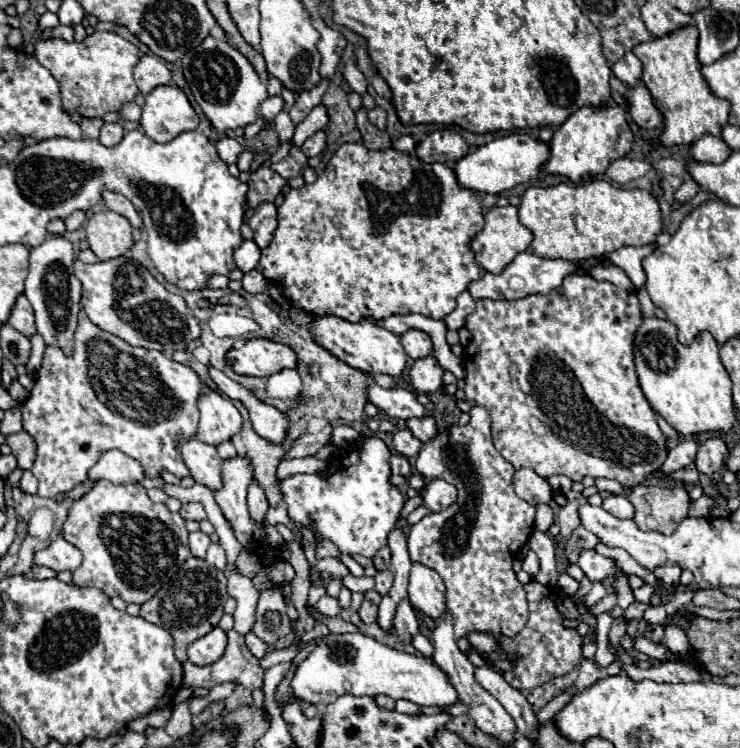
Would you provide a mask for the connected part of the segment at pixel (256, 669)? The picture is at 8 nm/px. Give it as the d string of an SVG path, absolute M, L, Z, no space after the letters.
M235 630L227 632L229 644L225 654L209 664L209 666L195 666L191 662L183 664L183 682L189 686L199 686L211 690L223 682L237 682L253 688L263 688L263 674L265 670L259 666L259 660L249 652L245 638Z

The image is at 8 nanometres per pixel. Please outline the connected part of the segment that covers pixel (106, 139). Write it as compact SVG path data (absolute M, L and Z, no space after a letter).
M115 122L115 124L103 124L101 136L99 136L99 142L101 142L101 144L113 146L113 144L117 144L121 138L123 138L123 126L121 126L121 122Z

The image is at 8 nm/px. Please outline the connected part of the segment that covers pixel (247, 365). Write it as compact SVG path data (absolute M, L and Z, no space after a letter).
M251 338L239 350L227 352L227 364L245 376L273 376L283 368L297 368L297 354L293 348L281 342Z

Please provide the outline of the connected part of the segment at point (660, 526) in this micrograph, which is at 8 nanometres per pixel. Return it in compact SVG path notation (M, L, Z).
M639 484L631 488L631 504L635 506L635 522L641 530L657 530L671 534L675 526L687 516L689 496L681 486L647 486Z

